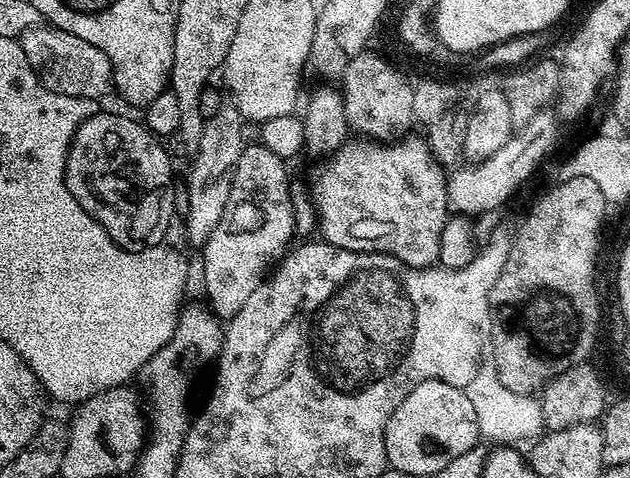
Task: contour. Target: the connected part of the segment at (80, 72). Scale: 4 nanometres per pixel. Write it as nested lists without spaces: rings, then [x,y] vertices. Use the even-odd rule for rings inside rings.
[[[44,23],[26,29],[19,34],[17,40],[21,51],[25,51],[29,63],[39,77],[39,82],[46,89],[70,97],[84,97],[90,101],[100,99],[99,97],[105,96],[109,91],[112,92],[111,64],[105,51],[93,47],[93,43],[85,43],[85,39],[77,39],[75,33]]]

